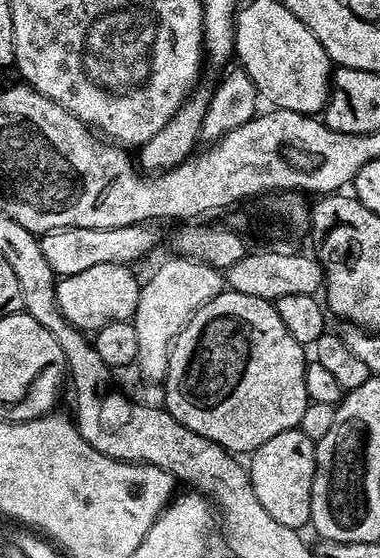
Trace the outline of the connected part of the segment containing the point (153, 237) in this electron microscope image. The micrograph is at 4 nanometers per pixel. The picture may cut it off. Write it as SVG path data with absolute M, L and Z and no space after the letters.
M148 223L127 225L126 227L66 227L55 229L40 237L42 255L50 263L57 278L78 275L98 263L118 263L131 266L132 261L140 261L160 241L160 233Z

